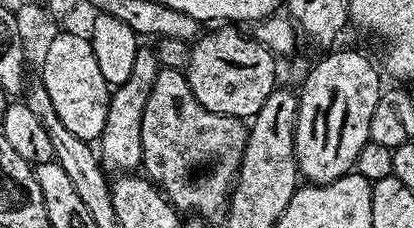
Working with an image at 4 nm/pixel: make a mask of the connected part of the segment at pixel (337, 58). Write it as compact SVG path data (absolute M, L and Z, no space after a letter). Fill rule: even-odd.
M352 49L336 50L323 54L326 56L309 68L303 76L302 89L299 88L298 91L294 156L299 174L309 184L327 185L328 182L334 182L354 169L361 148L370 140L372 116L382 92L378 71L366 56Z

